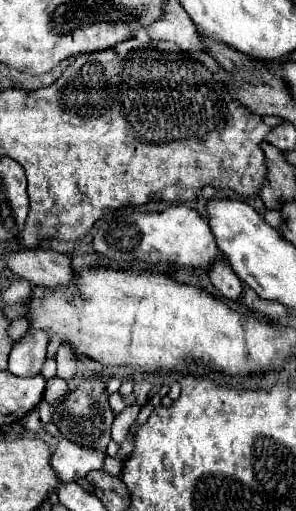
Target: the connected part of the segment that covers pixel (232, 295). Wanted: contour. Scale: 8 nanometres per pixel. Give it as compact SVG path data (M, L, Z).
M218 259L216 263L212 263L212 267L208 267L208 275L212 285L220 291L222 297L226 297L228 301L238 301L242 295L242 283L240 279L236 279L236 275L232 275L232 269L228 267L226 261Z

